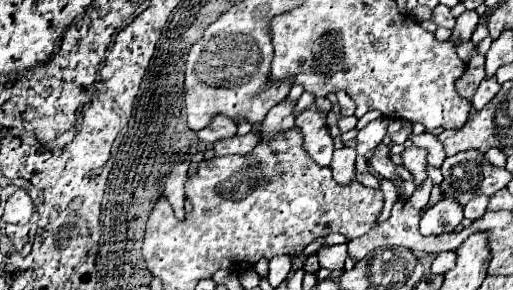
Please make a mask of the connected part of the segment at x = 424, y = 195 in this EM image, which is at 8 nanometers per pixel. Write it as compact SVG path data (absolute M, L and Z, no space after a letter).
M427 178L425 182L423 182L423 186L421 188L417 188L415 192L413 192L413 196L409 198L409 202L415 206L415 208L423 208L427 202L429 202L429 194L431 194L431 188L433 188L433 182Z

